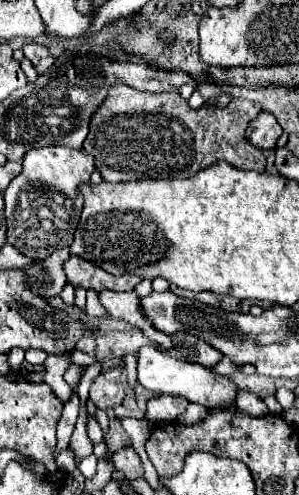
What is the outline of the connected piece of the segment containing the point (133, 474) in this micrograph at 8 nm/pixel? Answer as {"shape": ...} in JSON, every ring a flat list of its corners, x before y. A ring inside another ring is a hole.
{"shape":[[126,447,126,449,120,449,112,455,112,461,114,461,114,467,124,473,126,479,138,479,144,475,144,467,142,467,142,461,138,457,138,453,132,449,132,447]]}

